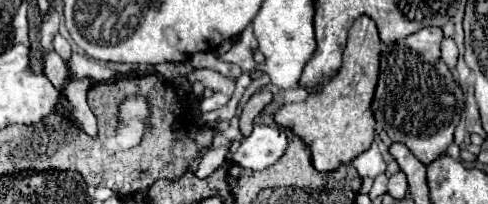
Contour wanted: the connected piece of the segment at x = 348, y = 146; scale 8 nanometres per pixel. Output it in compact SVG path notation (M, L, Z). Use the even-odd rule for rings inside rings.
M359 16L351 30L343 52L343 66L337 76L311 92L303 102L283 104L275 114L279 126L291 128L309 148L313 166L319 172L337 170L341 164L353 162L363 154L375 136L375 118L371 112L371 100L379 78L379 56L381 40L375 22L369 16Z

